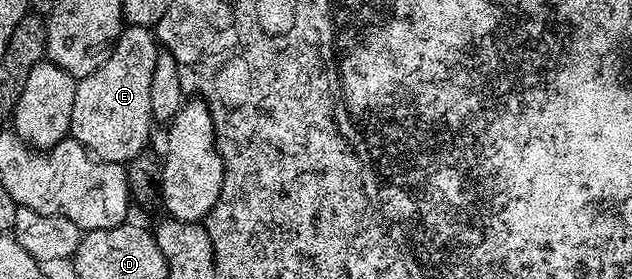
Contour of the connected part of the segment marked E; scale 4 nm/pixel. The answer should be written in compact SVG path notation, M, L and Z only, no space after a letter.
M128 25L117 39L106 63L102 63L98 71L77 80L70 133L75 140L86 146L89 153L102 161L127 163L149 148L148 136L152 133L152 117L154 118L150 87L154 83L154 71L160 62L161 52L157 34L149 26Z

